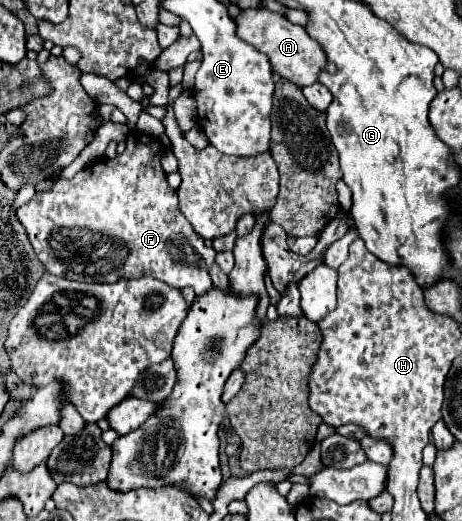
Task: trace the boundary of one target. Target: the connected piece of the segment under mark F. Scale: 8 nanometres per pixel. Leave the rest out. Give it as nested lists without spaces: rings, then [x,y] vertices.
[[[132,131],[122,155],[116,159],[100,157],[96,163],[82,169],[74,179],[60,179],[50,191],[36,193],[28,205],[18,209],[16,215],[28,233],[36,257],[52,275],[86,283],[114,283],[120,279],[152,275],[170,287],[190,285],[196,295],[204,295],[212,289],[208,269],[216,265],[216,251],[204,245],[204,239],[180,213],[178,195],[166,183],[166,173],[160,167],[164,147],[160,141],[150,139],[156,137]]]

